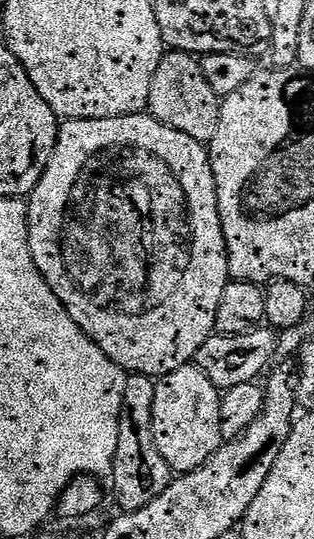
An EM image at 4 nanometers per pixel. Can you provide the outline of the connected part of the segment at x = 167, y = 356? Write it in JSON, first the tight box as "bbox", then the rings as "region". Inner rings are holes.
{"bbox":[27,112,231,378],"region":[[[136,112],[130,116],[112,116],[111,118],[95,118],[94,120],[67,120],[58,127],[57,145],[49,159],[49,165],[45,167],[45,173],[39,178],[39,182],[35,186],[35,190],[27,198],[29,206],[29,249],[31,250],[31,258],[35,262],[35,266],[39,270],[39,274],[47,282],[47,286],[51,286],[51,290],[59,298],[59,302],[63,302],[63,306],[67,310],[67,314],[71,314],[71,318],[78,326],[85,331],[94,342],[103,350],[103,354],[107,354],[109,360],[114,360],[126,373],[141,373],[152,378],[160,378],[168,372],[179,370],[182,366],[190,363],[196,357],[197,351],[203,346],[203,342],[207,342],[207,338],[214,335],[217,326],[217,311],[219,310],[219,302],[223,298],[223,290],[231,283],[229,274],[229,251],[225,245],[225,235],[223,234],[223,226],[219,218],[219,206],[217,205],[217,187],[215,186],[215,178],[211,170],[211,162],[209,161],[208,147],[202,141],[191,138],[187,134],[183,134],[179,130],[175,130],[171,126],[167,126],[163,122],[159,122],[153,115],[145,112]]]}

